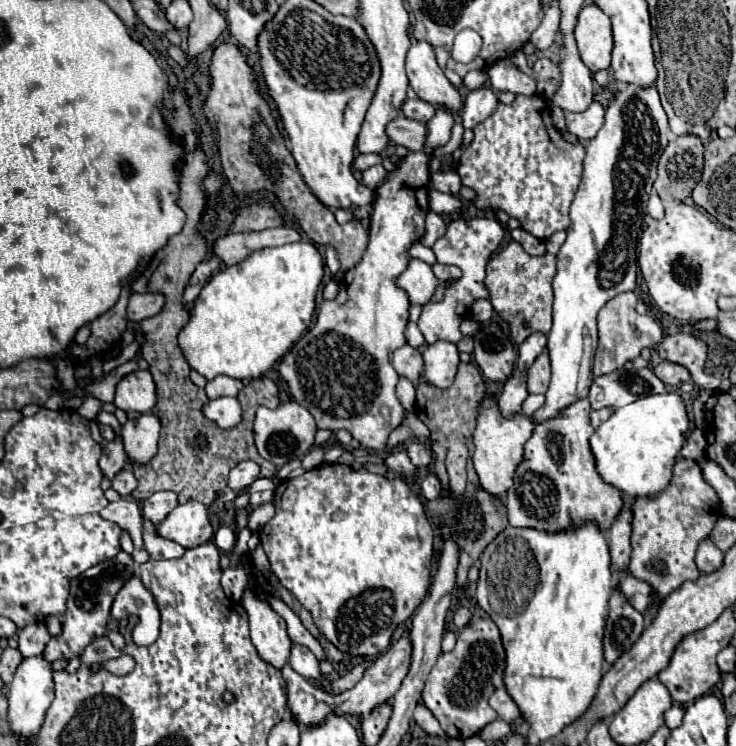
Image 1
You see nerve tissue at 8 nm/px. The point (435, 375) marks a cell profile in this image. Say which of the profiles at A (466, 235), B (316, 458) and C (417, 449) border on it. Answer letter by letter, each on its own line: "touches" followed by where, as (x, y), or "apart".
A: touches (441, 340)
B: apart
C: apart

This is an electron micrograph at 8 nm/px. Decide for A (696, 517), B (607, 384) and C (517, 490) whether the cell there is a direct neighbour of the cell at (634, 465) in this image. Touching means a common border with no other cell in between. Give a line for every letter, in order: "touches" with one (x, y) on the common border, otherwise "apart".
A: touches (662, 488)
B: touches (639, 398)
C: touches (596, 466)

